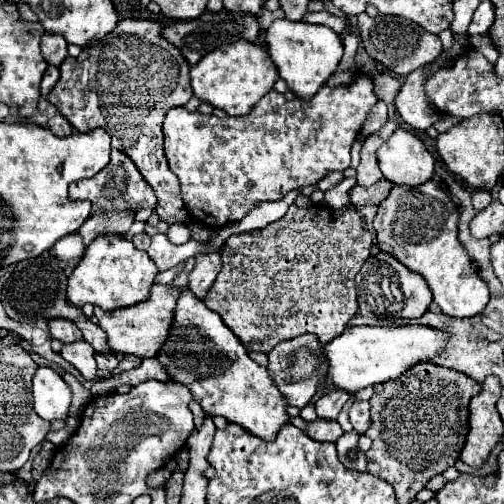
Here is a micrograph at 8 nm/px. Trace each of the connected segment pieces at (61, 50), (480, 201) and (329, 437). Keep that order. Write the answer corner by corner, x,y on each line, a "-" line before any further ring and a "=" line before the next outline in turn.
44,33
42,39
40,39
40,49
42,49
42,55
44,59
50,63
50,65
60,65
66,57
68,57
68,51
66,51
68,43
62,35
54,35
54,33
=
475,190
471,193
471,199
474,209
478,212
489,205
491,202
491,195
484,190
=
292,417
292,425
300,427
308,437
312,437
314,441
322,441
322,443
324,441
336,443
338,437
344,433
342,427
336,421
312,421
312,423
306,423
300,417

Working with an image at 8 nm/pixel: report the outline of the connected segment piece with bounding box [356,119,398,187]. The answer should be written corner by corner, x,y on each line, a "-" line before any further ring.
388,119
386,125
380,131
366,137
366,141
362,145
362,151
360,151
360,165
356,169
358,171
358,175
356,175
358,185
370,187
370,185
374,185
376,181
382,179
382,171
380,171
378,161
376,161
376,151
382,143
386,143
388,135
392,135
396,131
396,127
398,127
398,121

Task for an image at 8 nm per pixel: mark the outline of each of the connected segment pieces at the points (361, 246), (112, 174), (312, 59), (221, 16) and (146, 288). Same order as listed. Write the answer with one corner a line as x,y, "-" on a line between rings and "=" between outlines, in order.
292,205
282,219
274,221
266,229
232,235
224,243
220,253
224,261
222,271
204,303
222,317
226,327
230,327
248,349
268,353
276,343
302,333
314,333
320,343
328,343
338,337
358,313
354,277
370,257
370,249
372,235
364,229
362,217
352,207
334,211
326,205
312,205
308,209
=
112,149
110,151
110,163
106,169
102,169
98,175
90,179
82,179
74,185
70,185
70,197
72,199
88,199
92,203
92,215
104,213
104,211
132,211
136,213
142,207
154,209
156,207
156,195
150,189
150,185
144,181
136,165
126,157
122,151
=
276,19
272,27
266,31
266,41
268,53
276,63
280,77
288,83
288,89
304,101
312,99
314,93
318,93
318,89
326,85
326,81
332,77
344,55
340,35
336,35
330,27
310,25
304,21
294,23
288,19
=
206,11
206,13
200,15
198,19
192,19
192,21
176,21
176,23
172,23
172,25
162,27
162,37
164,37
166,41
170,41
174,47
178,47
190,65
196,65
206,53
214,51
214,49
220,47
220,45
228,45
228,43
238,41
238,39
256,41
258,31
260,31
258,21
256,21
252,15
226,13
226,11
220,11
220,13
210,13
210,11
=
118,235
98,237
98,241
92,241
92,245
88,245
82,263
76,267
76,273
71,273
68,277
66,293
68,301
76,307
92,303
100,309
114,311
146,301
150,297
150,287
154,285
156,275
158,267
146,251
136,249
130,241
120,239

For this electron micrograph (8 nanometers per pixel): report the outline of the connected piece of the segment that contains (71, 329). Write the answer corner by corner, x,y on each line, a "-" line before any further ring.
62,317
48,321
48,329
50,329
50,335
54,339
60,339
62,343
72,343
76,339
82,339
74,321
68,321
68,319
62,319

